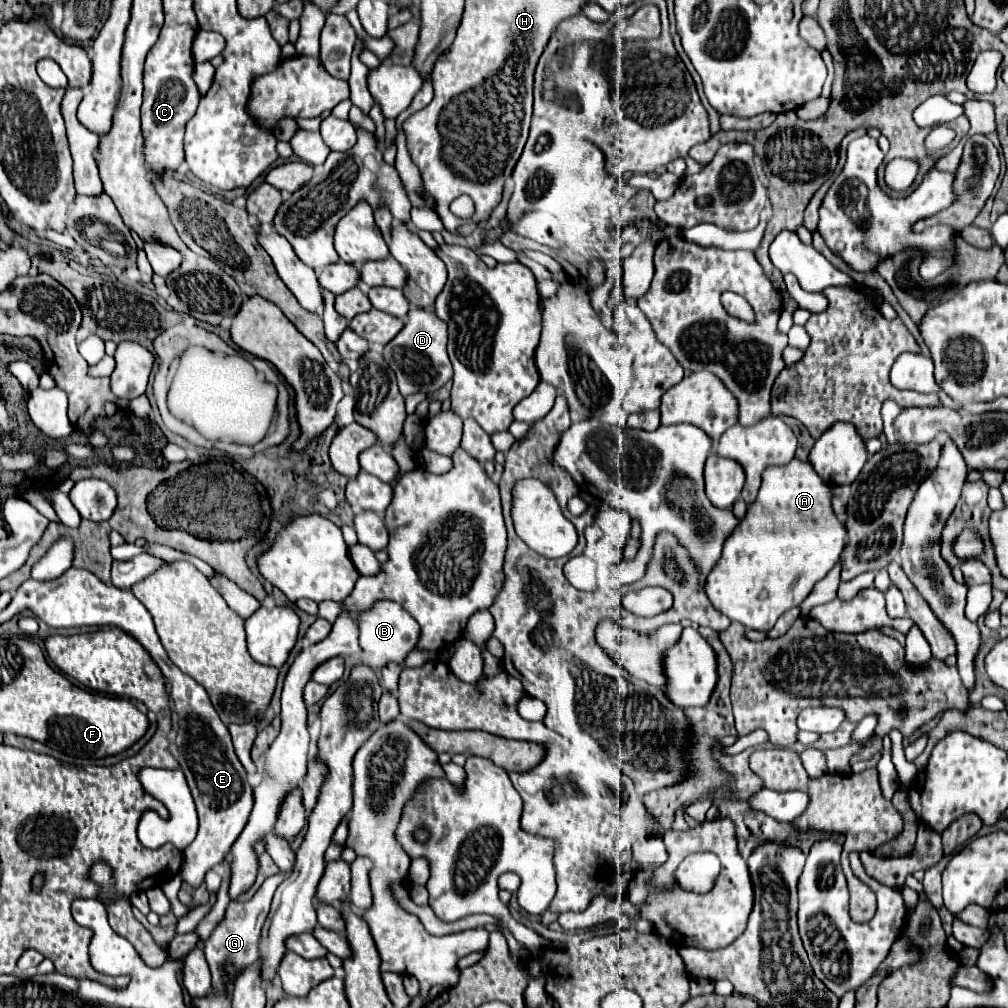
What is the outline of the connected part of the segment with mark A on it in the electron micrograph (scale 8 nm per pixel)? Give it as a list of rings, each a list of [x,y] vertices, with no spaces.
[[[793,458],[787,466],[767,468],[763,472],[763,484],[757,500],[747,508],[741,524],[727,538],[721,560],[707,576],[705,592],[713,606],[729,620],[741,622],[749,630],[763,632],[769,632],[783,612],[799,606],[811,594],[813,586],[837,564],[847,540],[847,530],[837,520],[831,508],[831,498],[833,486],[823,482],[809,462]]]

